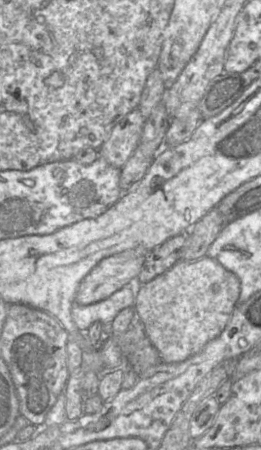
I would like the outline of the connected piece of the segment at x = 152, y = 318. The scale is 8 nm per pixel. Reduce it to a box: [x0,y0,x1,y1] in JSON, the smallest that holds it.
[133,255,240,363]

